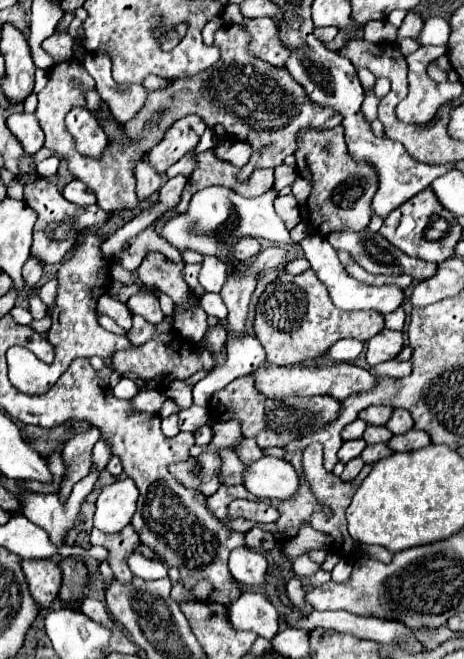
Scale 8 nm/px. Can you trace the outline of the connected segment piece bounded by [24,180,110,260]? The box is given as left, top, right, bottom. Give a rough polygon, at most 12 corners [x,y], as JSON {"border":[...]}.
{"border":[[46,180],[24,186],[38,212],[30,254],[64,260],[80,232],[110,216],[82,208]]}

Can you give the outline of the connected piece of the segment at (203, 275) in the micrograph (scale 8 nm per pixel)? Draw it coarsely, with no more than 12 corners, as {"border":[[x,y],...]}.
{"border":[[204,256],[198,280],[206,292],[220,292],[228,266]]}

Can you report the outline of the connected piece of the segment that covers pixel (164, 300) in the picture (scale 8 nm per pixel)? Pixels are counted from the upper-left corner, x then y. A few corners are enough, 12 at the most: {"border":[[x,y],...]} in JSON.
{"border":[[158,289],[151,294],[159,298],[165,316],[172,316],[174,302]]}

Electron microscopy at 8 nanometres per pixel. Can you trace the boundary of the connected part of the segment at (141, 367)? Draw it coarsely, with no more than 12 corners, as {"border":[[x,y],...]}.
{"border":[[158,332],[112,356],[114,370],[138,388],[166,390],[172,380],[212,370],[216,358],[180,336]]}

